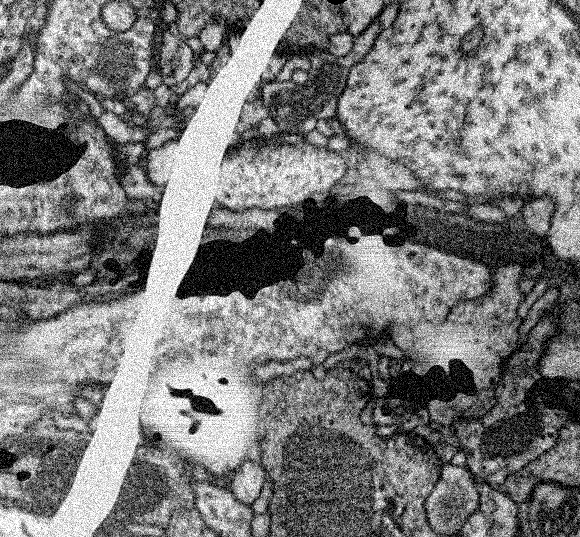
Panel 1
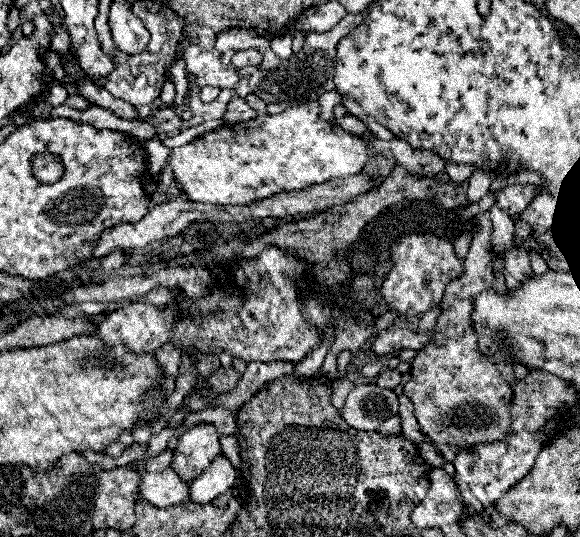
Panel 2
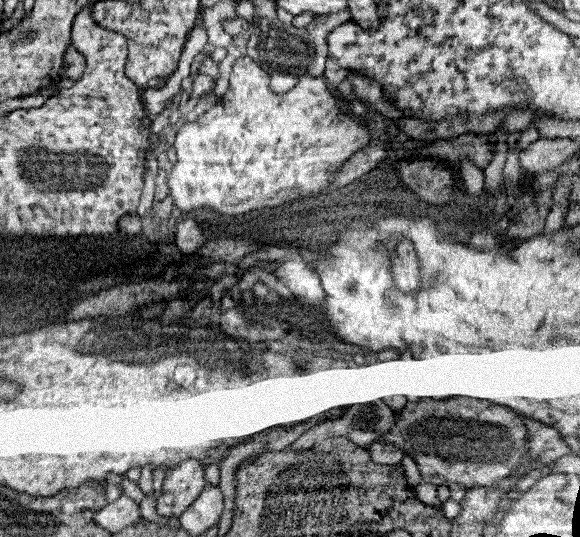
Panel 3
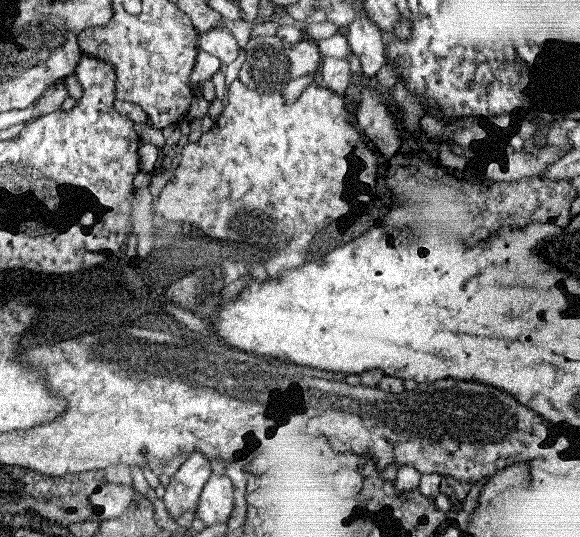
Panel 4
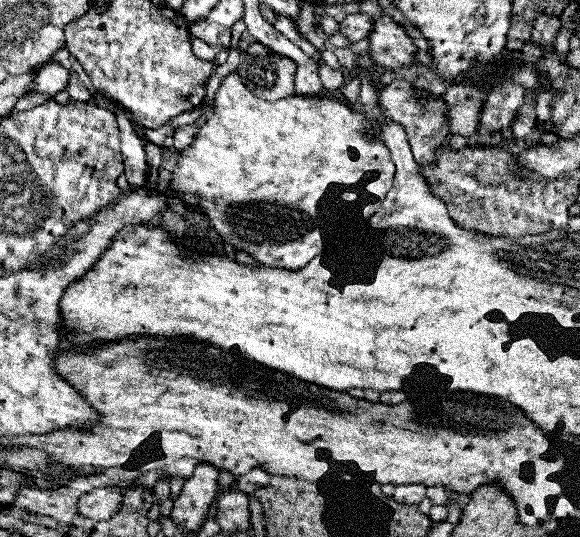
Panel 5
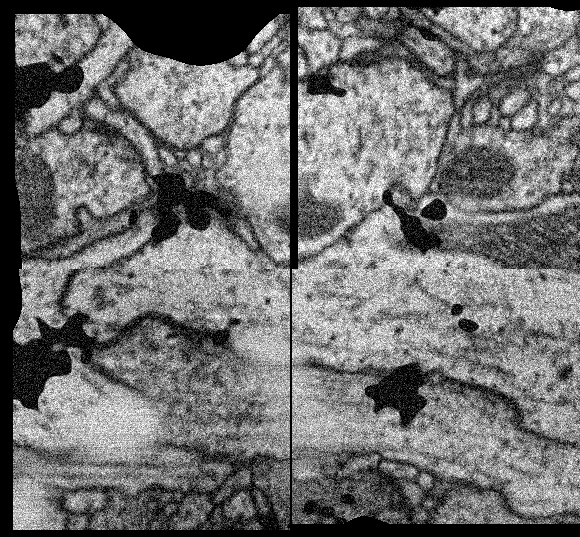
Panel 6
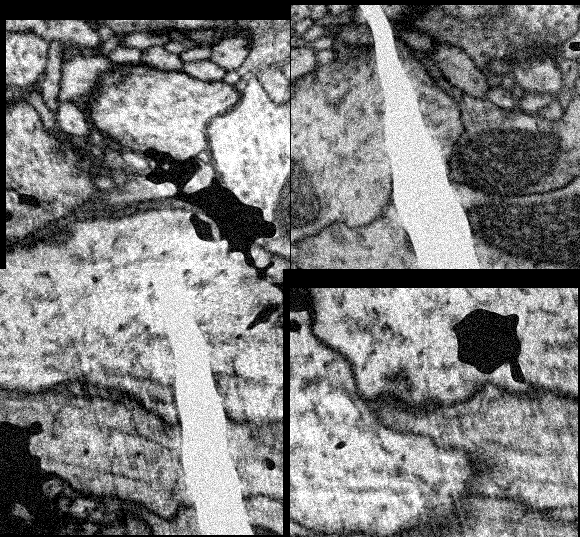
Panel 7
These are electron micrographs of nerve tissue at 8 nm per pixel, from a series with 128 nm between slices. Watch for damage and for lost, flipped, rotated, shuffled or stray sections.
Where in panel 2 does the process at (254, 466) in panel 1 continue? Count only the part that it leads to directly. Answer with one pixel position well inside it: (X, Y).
(217, 480)

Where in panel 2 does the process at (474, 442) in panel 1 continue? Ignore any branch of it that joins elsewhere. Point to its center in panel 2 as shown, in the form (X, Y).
(540, 403)

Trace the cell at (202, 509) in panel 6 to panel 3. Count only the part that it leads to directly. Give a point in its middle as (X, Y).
(182, 486)

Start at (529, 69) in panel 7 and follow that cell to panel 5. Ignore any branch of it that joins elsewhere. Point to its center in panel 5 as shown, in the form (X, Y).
(500, 111)

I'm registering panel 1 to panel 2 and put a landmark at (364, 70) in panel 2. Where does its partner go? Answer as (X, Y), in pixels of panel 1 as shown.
(365, 93)

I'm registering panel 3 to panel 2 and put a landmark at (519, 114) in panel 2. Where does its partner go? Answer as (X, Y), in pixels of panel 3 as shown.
(519, 77)

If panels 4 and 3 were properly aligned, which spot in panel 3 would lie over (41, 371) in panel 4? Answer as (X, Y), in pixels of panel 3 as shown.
(48, 360)

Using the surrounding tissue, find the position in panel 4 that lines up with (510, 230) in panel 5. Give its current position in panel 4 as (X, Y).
(508, 216)

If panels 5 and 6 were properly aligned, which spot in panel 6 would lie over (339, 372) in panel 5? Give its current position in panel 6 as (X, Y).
(353, 344)

